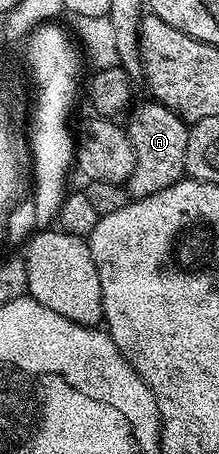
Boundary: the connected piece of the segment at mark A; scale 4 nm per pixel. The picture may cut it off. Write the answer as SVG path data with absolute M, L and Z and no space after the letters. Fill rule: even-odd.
M155 102L147 103L137 103L127 117L129 120L126 120L130 146L134 146L134 174L130 174L126 185L132 200L158 194L158 190L166 190L186 176L184 162L189 125L180 117L179 112Z

